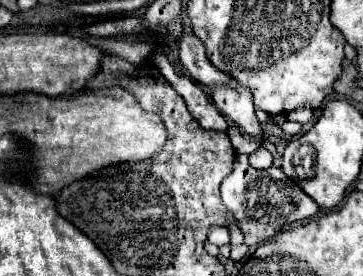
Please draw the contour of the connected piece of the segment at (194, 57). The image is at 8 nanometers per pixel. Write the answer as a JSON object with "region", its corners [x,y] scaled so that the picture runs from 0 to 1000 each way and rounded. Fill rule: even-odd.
{"region":[[[501,120],[490,159],[493,221],[540,297],[551,297],[562,312],[634,297],[628,268],[617,268],[595,239],[584,239],[584,225],[567,210],[562,159],[534,123]]]}

